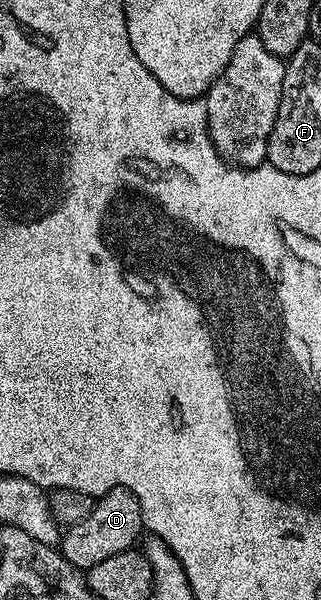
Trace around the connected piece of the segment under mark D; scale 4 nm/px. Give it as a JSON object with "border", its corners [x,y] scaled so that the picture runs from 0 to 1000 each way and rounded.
{"border":[[[368,808],[296,833],[287,858],[274,858],[274,865],[215,877],[190,890],[187,920],[212,932],[212,938],[265,952],[299,945],[299,938],[324,938],[324,932],[346,925],[374,925],[374,918],[421,913],[439,888],[449,888],[449,870],[436,838],[408,815]]]}

